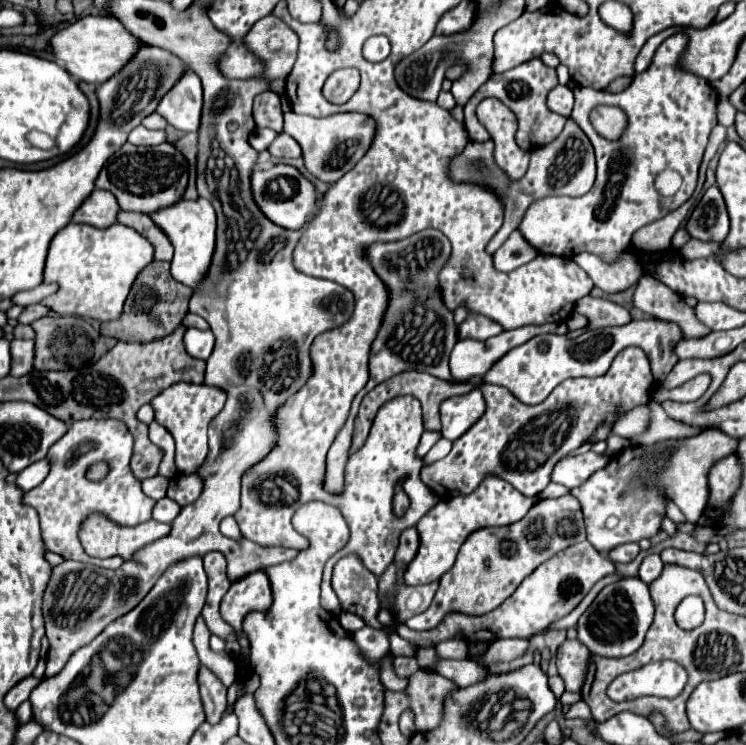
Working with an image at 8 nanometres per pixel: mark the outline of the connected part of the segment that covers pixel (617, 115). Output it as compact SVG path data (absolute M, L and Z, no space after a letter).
M599 105L591 112L591 123L599 135L607 139L617 139L625 129L625 115L618 107Z

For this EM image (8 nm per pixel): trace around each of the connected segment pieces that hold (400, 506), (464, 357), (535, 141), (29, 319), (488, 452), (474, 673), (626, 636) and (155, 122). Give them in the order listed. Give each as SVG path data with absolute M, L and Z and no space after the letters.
M405 478L400 479L395 485L395 494L393 495L393 513L397 517L405 515L405 511L409 509L409 497L402 491L402 483Z
M543 323L543 325L523 325L523 327L517 327L517 329L511 329L511 331L501 331L499 335L491 337L491 339L485 339L485 341L475 341L475 339L463 339L463 341L457 341L457 345L453 347L453 353L451 353L451 359L449 359L449 369L451 369L451 377L455 381L469 381L473 377L483 377L495 361L499 361L507 351L511 351L513 347L519 347L523 343L527 343L531 337L535 335L541 335L541 333L567 333L567 325L565 323Z
M531 59L511 71L505 71L501 75L491 75L491 79L481 85L475 95L467 101L465 105L465 129L467 129L467 135L471 141L489 141L489 135L487 135L487 129L477 121L475 117L475 107L481 99L485 97L497 97L501 99L519 119L519 133L517 133L517 143L521 149L537 149L537 147L543 147L547 143L551 143L553 139L559 137L559 133L563 131L563 123L567 121L563 115L559 113L553 113L549 107L547 107L547 95L549 91L557 85L557 75L555 75L555 69L547 67L541 59Z
M37 303L37 305L29 305L29 307L25 307L25 311L21 313L19 323L27 323L27 325L31 325L31 323L37 321L39 317L49 315L49 311L51 311L51 309L47 309L47 307L41 305L41 303Z
M625 347L603 377L575 377L559 383L543 403L525 405L511 391L499 385L483 385L487 401L485 415L457 441L447 457L425 465L421 481L429 485L439 499L471 493L487 473L509 481L527 497L537 497L551 481L553 467L573 449L589 441L603 441L617 421L617 411L625 415L631 407L649 401L653 377L647 355L641 347Z
M463 659L463 661L439 661L437 671L443 673L443 677L459 679L459 687L469 687L469 685L475 685L475 683L489 677L487 669L479 667L477 663L471 663L469 659Z
M625 577L601 589L589 609L577 621L577 639L595 655L625 657L635 653L653 621L653 601L647 583L639 577Z
M151 113L151 115L147 115L147 117L143 119L143 125L149 127L149 129L165 129L169 123L167 123L167 119L163 119L159 113Z

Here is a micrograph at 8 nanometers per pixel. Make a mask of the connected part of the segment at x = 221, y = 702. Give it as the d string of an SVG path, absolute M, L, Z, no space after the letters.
M203 665L199 667L199 689L207 721L212 725L217 724L227 709L227 689Z

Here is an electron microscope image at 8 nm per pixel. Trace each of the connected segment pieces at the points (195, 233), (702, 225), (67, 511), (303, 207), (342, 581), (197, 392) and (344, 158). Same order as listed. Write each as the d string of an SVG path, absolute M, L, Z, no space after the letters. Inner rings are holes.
M207 199L197 201L179 201L175 207L161 209L151 215L151 219L167 233L169 241L175 247L175 255L171 261L171 275L175 281L191 287L195 293L201 287L201 279L207 275L207 265L211 265L215 253L215 229L217 229L217 215L213 205Z
M709 187L685 223L691 237L723 241L729 235L729 213L719 187Z
M119 419L77 421L59 439L59 443L51 447L51 451L47 453L47 461L51 465L49 475L41 485L37 485L35 489L23 495L23 501L35 507L39 513L41 535L47 551L57 553L65 559L93 563L97 567L107 567L107 569L121 567L123 559L119 557L109 557L109 559L89 557L79 543L77 529L79 529L79 521L84 521L93 514L93 511L111 517L113 522L122 526L136 526L151 519L151 509L155 501L141 491L141 481L135 479L135 475L129 469L131 449L133 449L133 437L127 425ZM95 463L109 465L109 473L105 475L105 479L91 481L87 477L89 467Z
M279 163L267 171L253 171L251 185L253 185L253 197L257 205L261 207L261 211L273 223L285 229L301 229L307 223L307 217L313 213L317 199L319 199L315 185L309 179L305 179L299 173L299 169L295 169L293 165L285 165L285 163Z
M345 555L333 569L333 589L341 601L343 611L357 613L371 627L381 627L375 619L379 611L377 603L377 579L359 555Z
M175 383L161 391L153 401L155 419L173 435L175 439L175 467L179 473L194 473L203 464L207 451L207 427L211 419L223 409L226 396L221 387L211 385L191 385L191 383Z
M289 111L284 113L284 129L303 149L305 167L321 181L335 183L369 151L375 139L375 121L363 113L337 113L329 117L309 117Z

